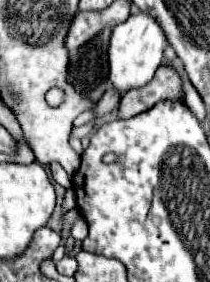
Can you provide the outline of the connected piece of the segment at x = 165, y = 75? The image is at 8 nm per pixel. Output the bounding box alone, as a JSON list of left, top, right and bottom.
[119,63,185,119]

